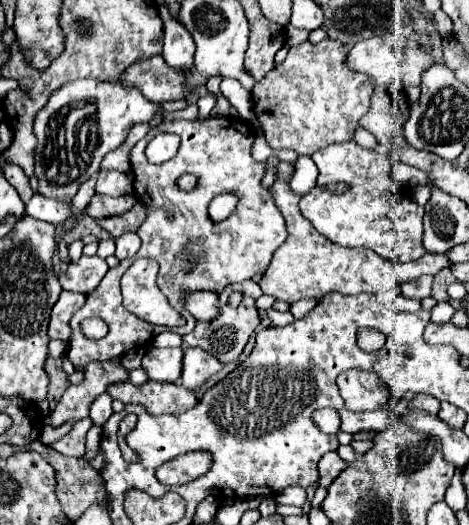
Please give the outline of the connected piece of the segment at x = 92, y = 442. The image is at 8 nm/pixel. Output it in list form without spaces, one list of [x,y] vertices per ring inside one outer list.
[[[93,426],[91,430],[89,430],[89,434],[87,434],[87,452],[85,452],[85,460],[89,460],[89,458],[93,458],[95,454],[97,454],[97,450],[99,450],[99,442],[101,442],[101,428],[99,426]]]

